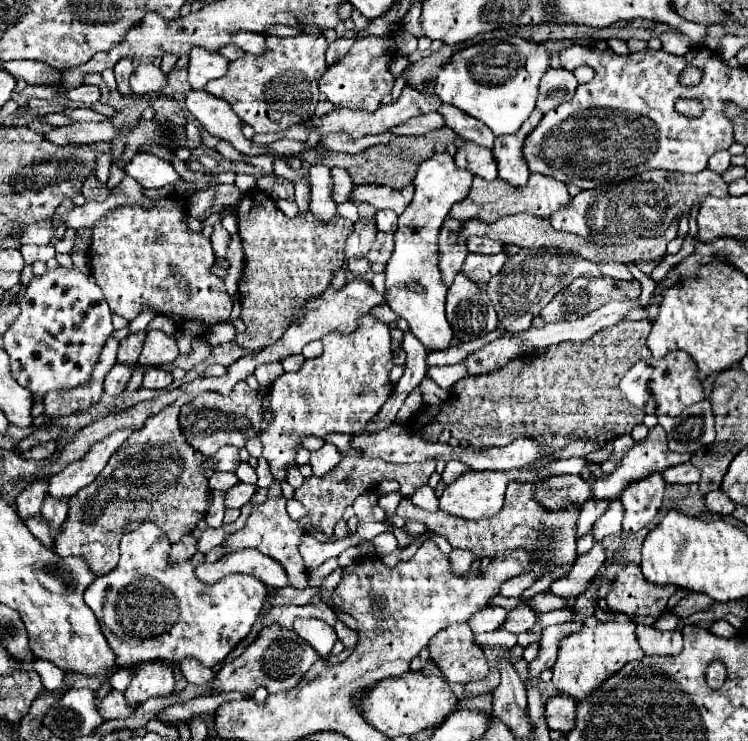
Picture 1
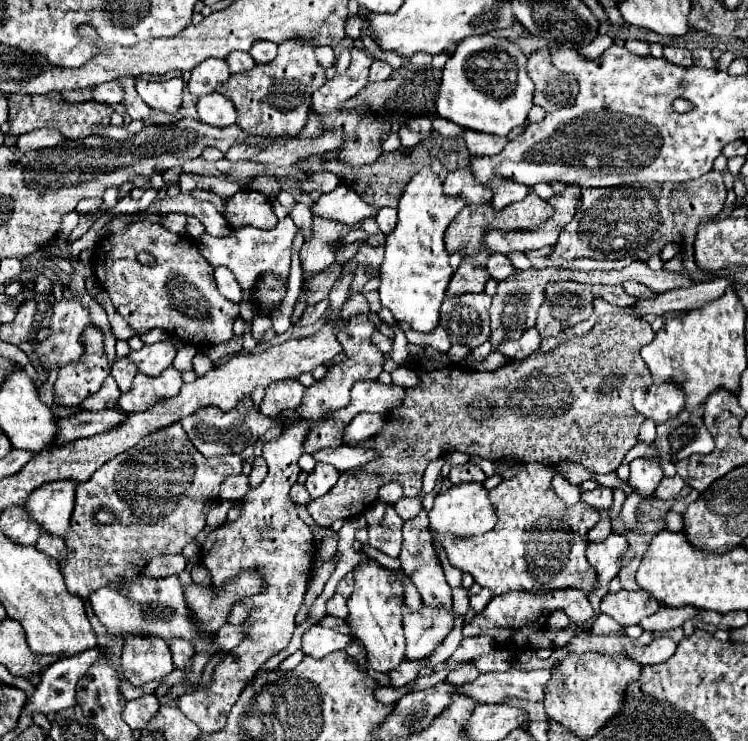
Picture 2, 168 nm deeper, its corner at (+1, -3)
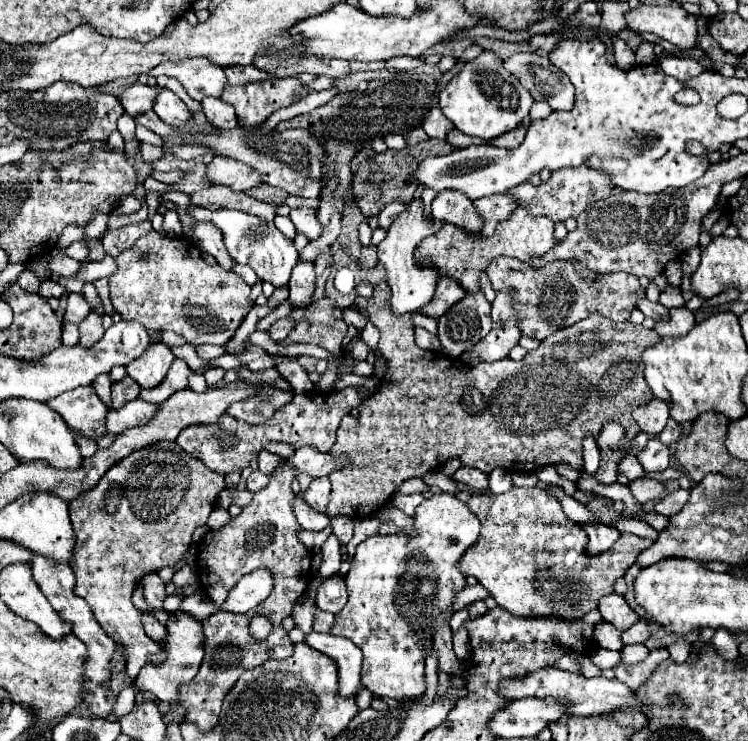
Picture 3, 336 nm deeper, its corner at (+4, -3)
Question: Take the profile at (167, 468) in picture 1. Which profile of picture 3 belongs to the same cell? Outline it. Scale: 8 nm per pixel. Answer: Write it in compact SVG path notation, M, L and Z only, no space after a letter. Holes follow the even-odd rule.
M158 441L150 447L142 447L116 463L106 471L96 487L82 493L78 499L70 501L70 521L76 535L76 545L72 551L72 569L76 575L74 593L82 597L102 629L126 651L126 673L136 679L138 671L148 663L148 657L158 653L158 643L144 635L142 611L132 603L132 591L136 581L148 571L160 571L166 565L174 565L188 551L192 533L198 525L204 525L218 493L226 487L224 475L210 471L200 459L194 459L190 453L182 451L178 443Z

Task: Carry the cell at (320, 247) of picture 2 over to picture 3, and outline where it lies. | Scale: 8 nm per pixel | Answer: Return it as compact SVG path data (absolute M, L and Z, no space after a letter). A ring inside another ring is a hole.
M298 261L296 267L294 267L294 271L292 271L290 283L288 283L288 289L290 289L288 301L292 305L308 305L314 287L316 287L314 263L310 263L310 261Z

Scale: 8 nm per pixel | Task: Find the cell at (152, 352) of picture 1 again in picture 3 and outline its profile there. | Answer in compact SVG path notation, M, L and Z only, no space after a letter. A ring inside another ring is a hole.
M154 343L148 347L134 363L126 365L126 373L140 385L140 387L156 387L168 373L172 365L172 351L164 343Z

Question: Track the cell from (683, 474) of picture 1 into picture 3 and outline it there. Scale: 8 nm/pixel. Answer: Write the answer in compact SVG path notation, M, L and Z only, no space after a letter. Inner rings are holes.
M636 479L630 483L630 491L636 497L638 503L648 503L648 501L660 501L666 495L666 483L656 481L656 479Z

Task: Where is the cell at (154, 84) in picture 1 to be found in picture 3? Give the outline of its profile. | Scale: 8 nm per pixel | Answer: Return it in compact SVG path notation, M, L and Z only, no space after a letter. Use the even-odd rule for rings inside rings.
M162 87L160 95L156 95L152 109L168 125L182 125L184 121L188 121L192 117L192 113L184 105L184 101L176 93L166 89L166 87Z

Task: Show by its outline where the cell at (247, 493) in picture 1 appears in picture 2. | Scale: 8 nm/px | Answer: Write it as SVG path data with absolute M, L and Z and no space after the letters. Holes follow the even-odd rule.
M257 457L255 463L253 463L253 471L251 471L251 475L249 475L251 487L257 487L257 485L265 479L265 475L267 475L267 463L265 463L263 457Z

